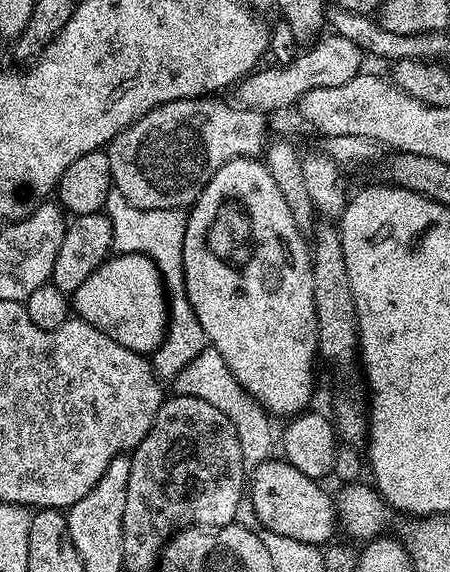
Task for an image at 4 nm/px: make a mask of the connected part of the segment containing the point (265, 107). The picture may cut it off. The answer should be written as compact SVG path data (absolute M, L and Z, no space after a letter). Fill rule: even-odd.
M321 41L316 42L312 47L298 52L297 58L289 65L272 67L273 69L258 68L232 86L232 104L238 105L241 109L254 109L266 115L272 115L276 109L289 109L298 104L307 91L319 87L340 87L343 83L343 71L339 69L339 59L331 57L327 53L327 45Z

